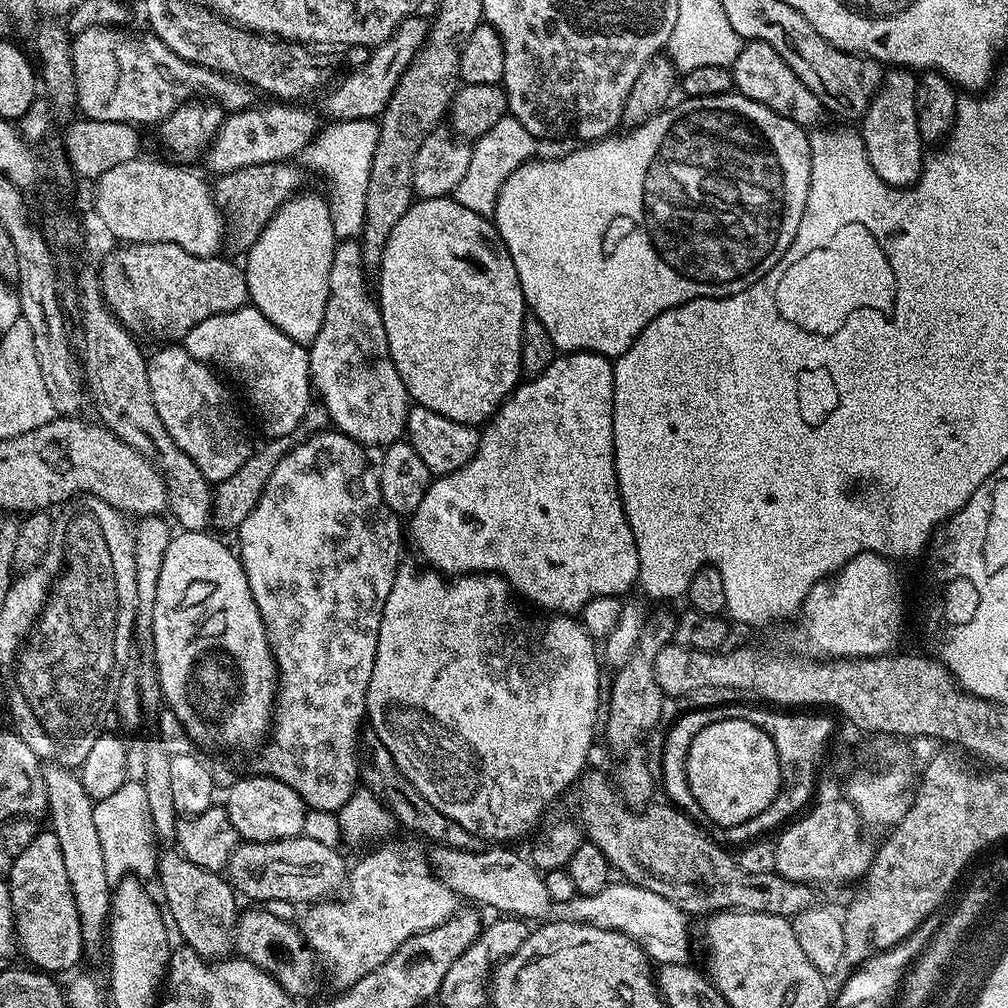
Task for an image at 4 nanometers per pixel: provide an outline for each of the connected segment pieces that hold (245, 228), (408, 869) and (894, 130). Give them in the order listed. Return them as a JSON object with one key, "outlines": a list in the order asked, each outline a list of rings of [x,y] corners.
{"outlines":[[[[292,162],[246,166],[242,170],[217,175],[214,180],[214,195],[216,205],[226,221],[226,240],[230,248],[232,244],[234,251],[247,253],[249,246],[268,225],[270,218],[274,218],[276,211],[305,187],[303,175],[305,173]]],[[[408,844],[376,848],[356,865],[353,863],[346,881],[347,892],[348,896],[325,898],[307,905],[298,920],[300,933],[323,971],[325,968],[332,975],[336,990],[354,986],[358,978],[366,978],[370,970],[378,970],[402,942],[420,932],[434,930],[434,926],[442,926],[458,907],[457,895],[436,876],[429,857]]],[[[892,66],[883,73],[880,89],[877,90],[876,96],[870,102],[870,106],[864,112],[862,123],[858,131],[864,140],[864,149],[866,158],[870,166],[874,166],[874,174],[882,178],[891,188],[910,188],[915,185],[917,178],[920,177],[920,171],[924,169],[926,159],[925,141],[920,138],[918,130],[918,110],[916,109],[916,81],[918,79],[915,71]]]]}

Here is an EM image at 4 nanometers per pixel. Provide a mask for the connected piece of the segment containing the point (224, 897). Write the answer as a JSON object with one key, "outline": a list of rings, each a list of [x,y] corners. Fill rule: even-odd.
{"outline":[[[171,851],[159,853],[155,871],[155,875],[160,878],[160,892],[164,895],[162,904],[171,923],[174,928],[176,923],[176,928],[184,939],[181,941],[193,948],[198,955],[205,958],[227,957],[234,948],[238,915],[236,889],[221,873],[202,870],[202,866],[194,866],[194,862],[181,856],[179,851]]]}

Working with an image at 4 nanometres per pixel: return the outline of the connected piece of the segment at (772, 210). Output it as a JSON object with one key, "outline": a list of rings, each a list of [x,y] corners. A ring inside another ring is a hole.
{"outline":[[[739,94],[711,96],[710,98],[684,98],[659,112],[654,118],[637,128],[625,131],[625,136],[613,134],[602,140],[576,146],[573,152],[557,160],[533,158],[518,166],[502,186],[496,199],[494,223],[504,248],[518,270],[527,311],[546,326],[546,331],[561,353],[597,352],[599,356],[620,356],[642,334],[642,330],[658,314],[682,306],[694,298],[719,298],[733,296],[758,282],[780,261],[782,254],[798,234],[802,210],[806,210],[806,194],[810,190],[809,133],[801,125],[774,114],[766,106]]]}

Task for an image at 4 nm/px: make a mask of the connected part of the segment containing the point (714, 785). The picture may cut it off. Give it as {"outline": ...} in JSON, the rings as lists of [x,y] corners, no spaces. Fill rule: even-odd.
{"outline":[[[723,720],[707,724],[690,742],[690,754],[686,758],[686,778],[690,782],[690,794],[702,806],[709,821],[721,828],[733,828],[766,810],[770,802],[780,792],[782,773],[778,762],[778,750],[774,750],[774,742],[758,726],[745,720]]]}

